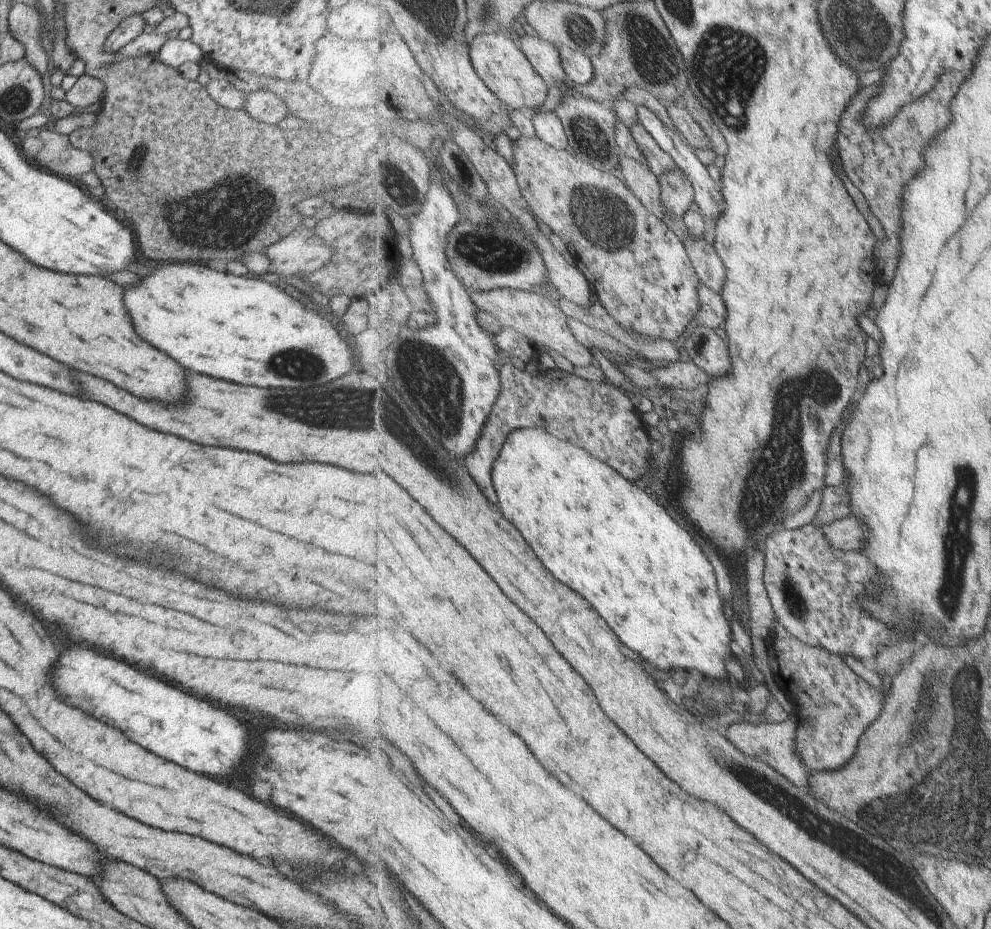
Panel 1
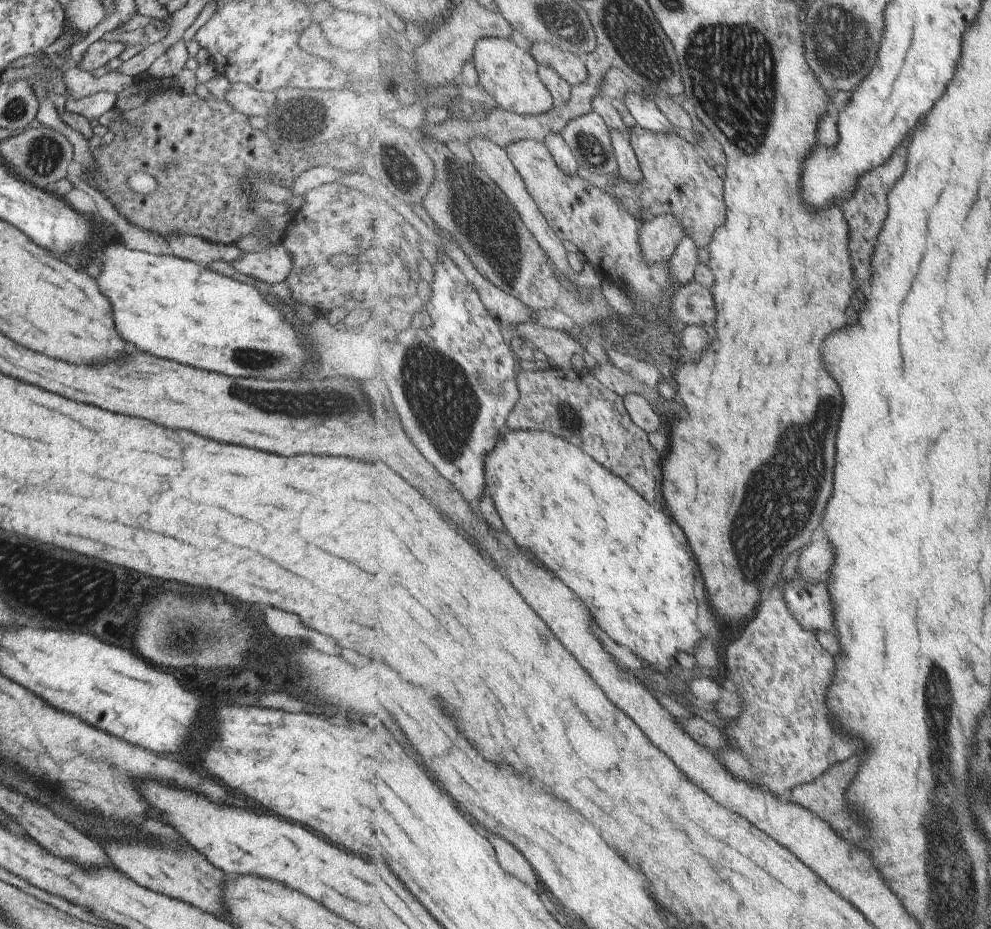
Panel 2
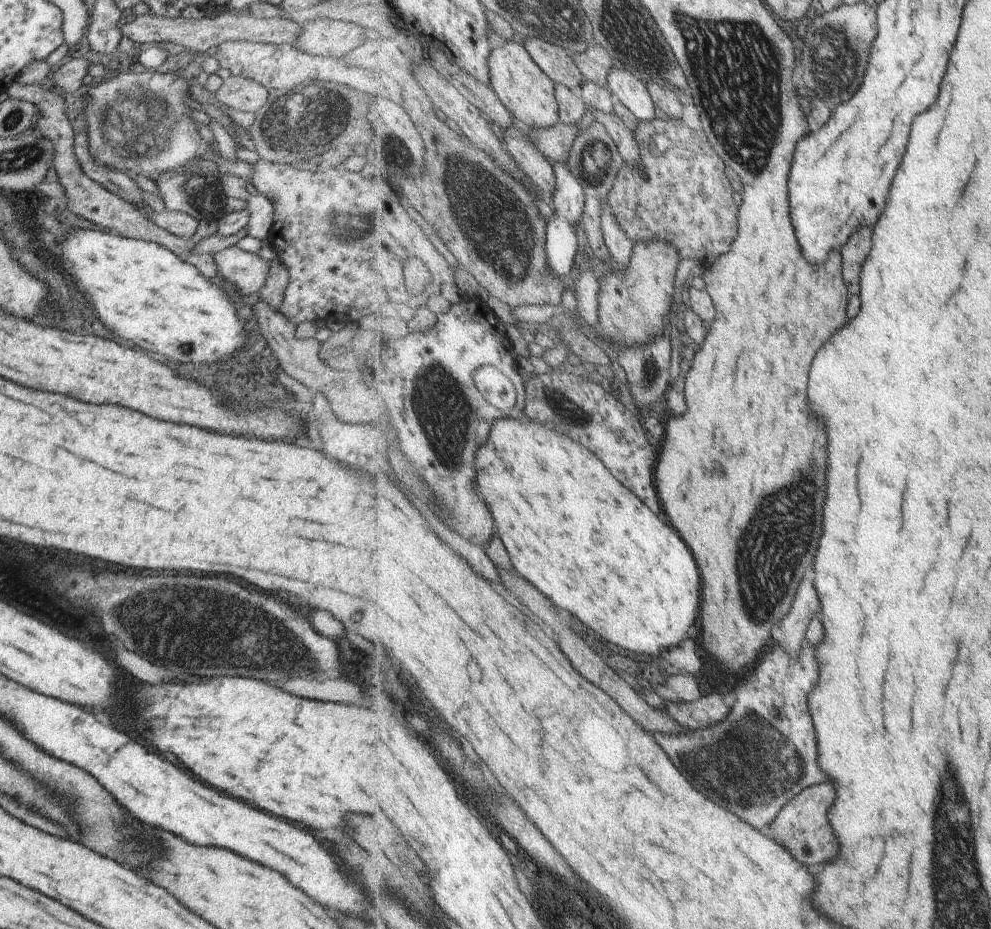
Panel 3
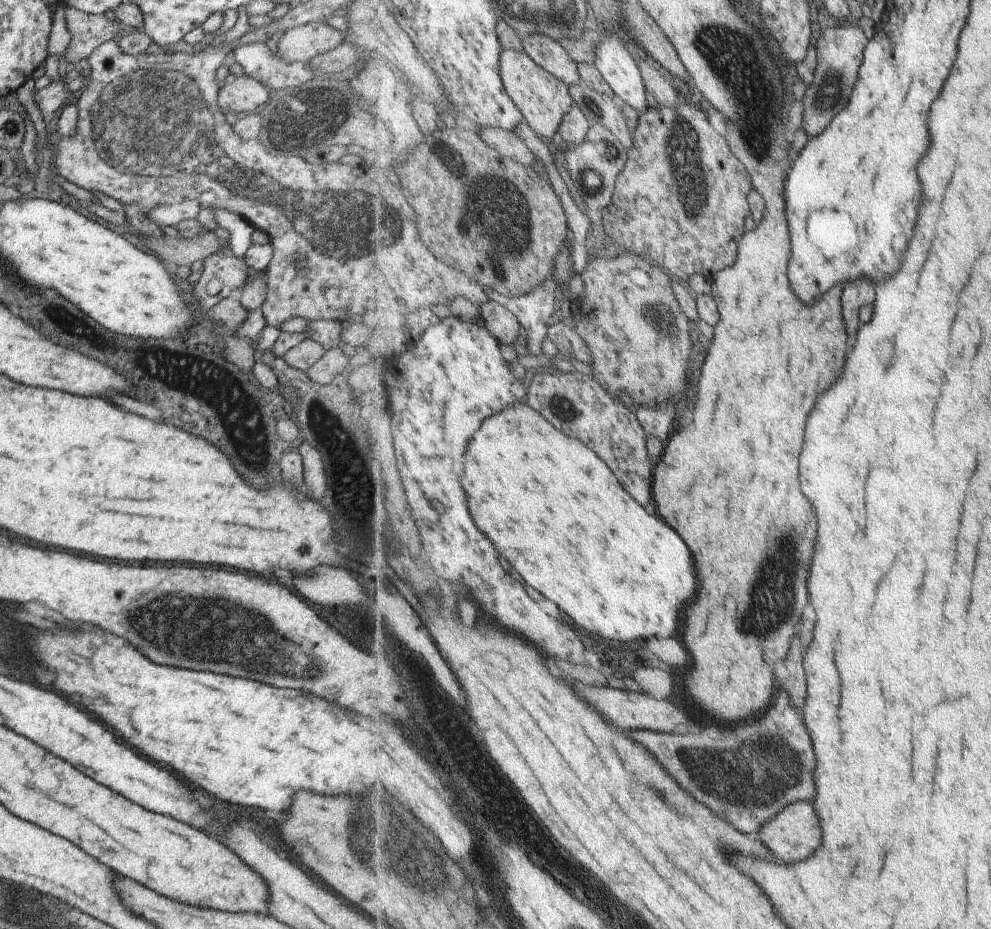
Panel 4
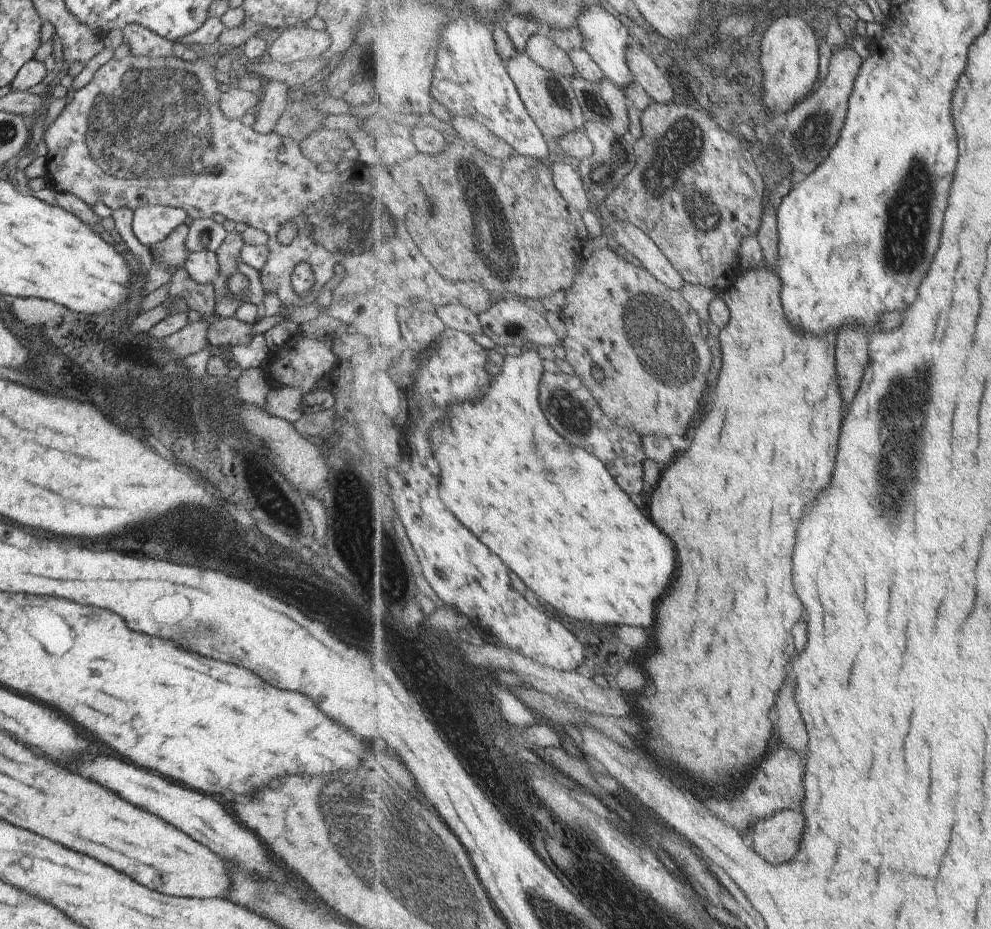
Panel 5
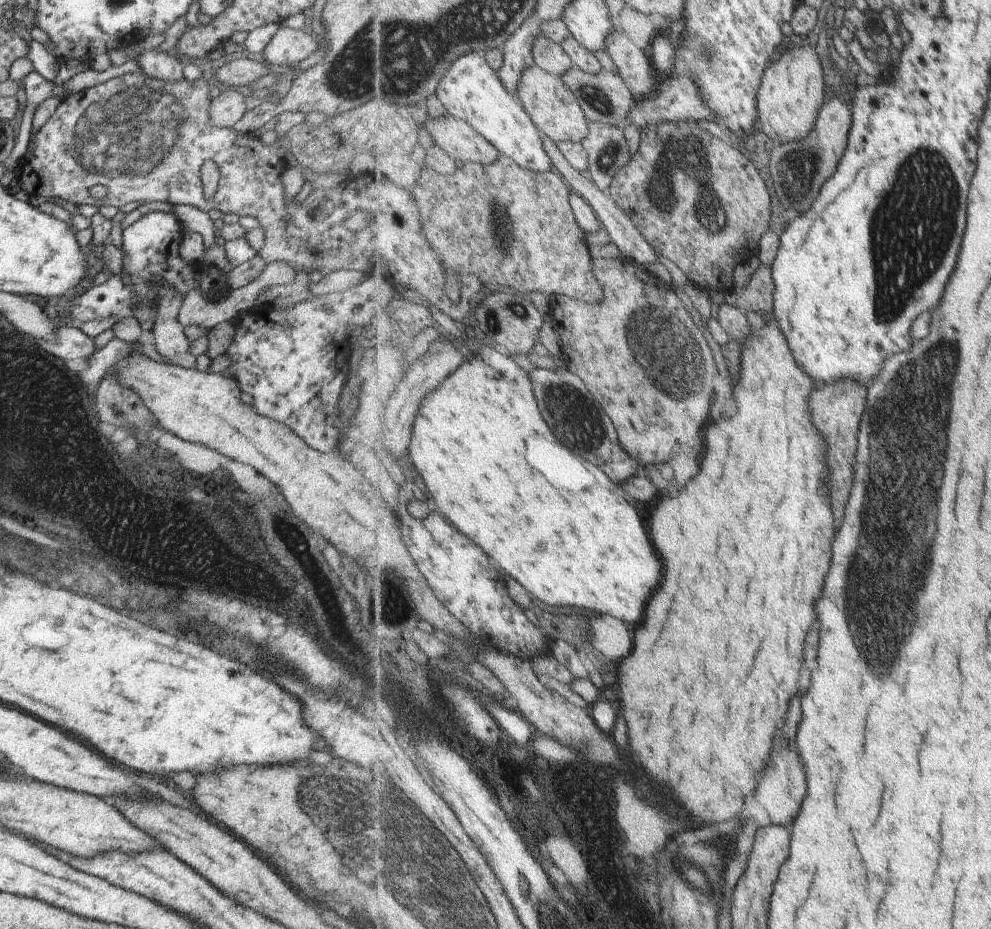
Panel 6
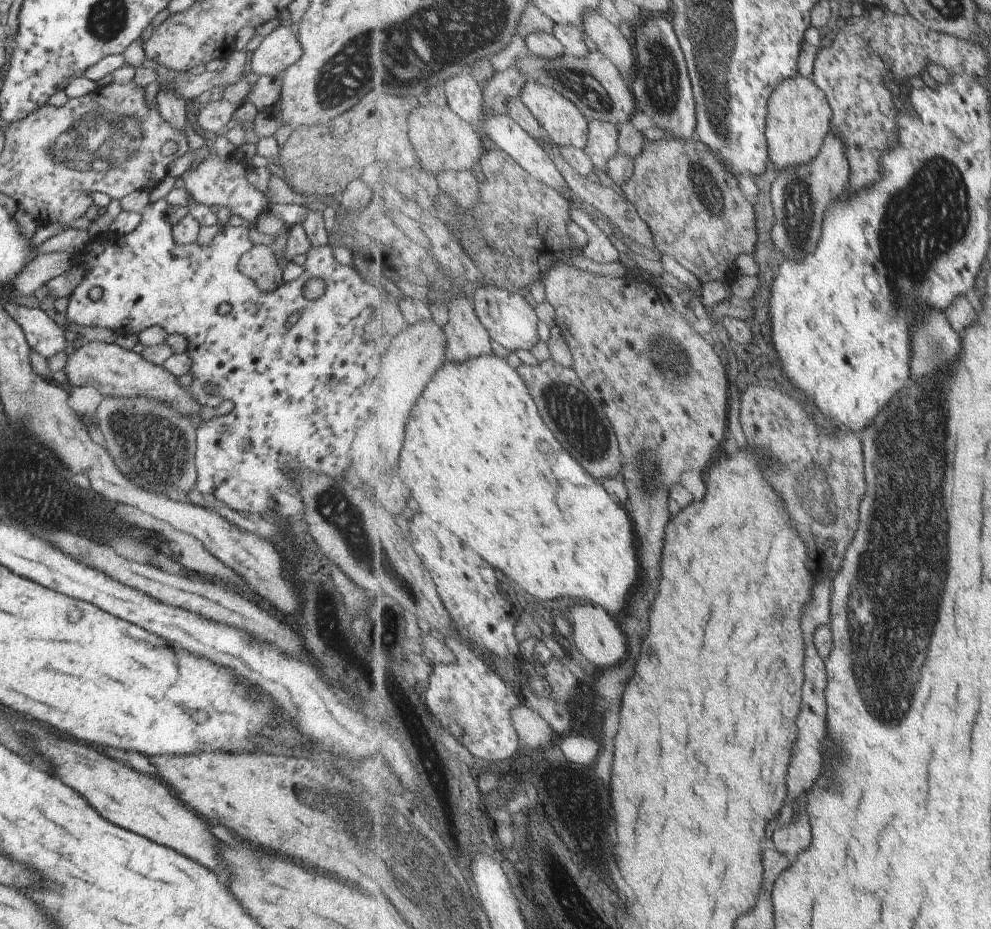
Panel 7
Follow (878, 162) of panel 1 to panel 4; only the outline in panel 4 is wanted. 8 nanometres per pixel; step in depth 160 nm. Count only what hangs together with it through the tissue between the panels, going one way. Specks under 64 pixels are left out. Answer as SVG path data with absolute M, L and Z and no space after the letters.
M869 280L863 282L853 282L845 286L843 292L843 310L845 310L845 322L847 322L847 330L850 340L855 340L855 335L859 326L861 326L861 318L859 318L859 310L865 304L873 304L875 302L875 286Z

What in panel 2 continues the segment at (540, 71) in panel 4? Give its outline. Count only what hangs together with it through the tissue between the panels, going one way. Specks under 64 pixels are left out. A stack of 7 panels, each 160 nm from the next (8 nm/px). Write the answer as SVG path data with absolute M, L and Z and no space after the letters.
M487 37L475 47L474 68L479 75L479 83L495 98L497 104L511 112L523 115L540 115L554 106L554 96L548 86L538 76L538 62L531 52L517 46L511 38Z

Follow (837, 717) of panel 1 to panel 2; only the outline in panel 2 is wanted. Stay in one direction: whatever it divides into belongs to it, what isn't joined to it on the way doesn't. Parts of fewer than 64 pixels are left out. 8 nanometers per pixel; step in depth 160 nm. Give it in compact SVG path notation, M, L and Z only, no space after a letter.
M776 587L770 590L769 597L761 602L759 610L756 612L754 618L751 619L751 622L747 622L740 638L729 646L726 676L742 698L743 714L738 719L729 721L726 728L723 729L728 739L728 747L725 747L724 750L717 751L716 756L724 763L724 766L728 767L728 770L732 771L732 774L736 775L741 781L750 782L750 785L764 786L770 790L770 793L774 794L774 798L783 799L784 797L788 797L795 787L816 781L819 776L829 771L833 765L844 763L851 754L855 754L855 752L861 748L861 740L843 740L843 738L837 734L837 726L835 726L833 720L831 720L831 712L828 709L828 690L831 689L832 682L835 681L835 678L833 678L833 676L835 676L835 656L829 654L829 652L819 644L819 640L815 638L815 634L813 634L811 630L806 629L798 621L798 618L789 608L785 593L781 594L781 590L777 590Z

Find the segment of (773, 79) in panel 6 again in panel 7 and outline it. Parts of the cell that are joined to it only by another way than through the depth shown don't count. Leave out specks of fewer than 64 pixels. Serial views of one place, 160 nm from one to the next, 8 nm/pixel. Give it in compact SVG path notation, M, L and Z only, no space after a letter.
M799 74L797 77L787 79L776 86L768 104L768 120L766 134L768 137L768 153L777 175L790 168L810 165L813 159L821 152L825 139L832 130L834 112L829 104L828 96L821 90L814 78L805 78Z

